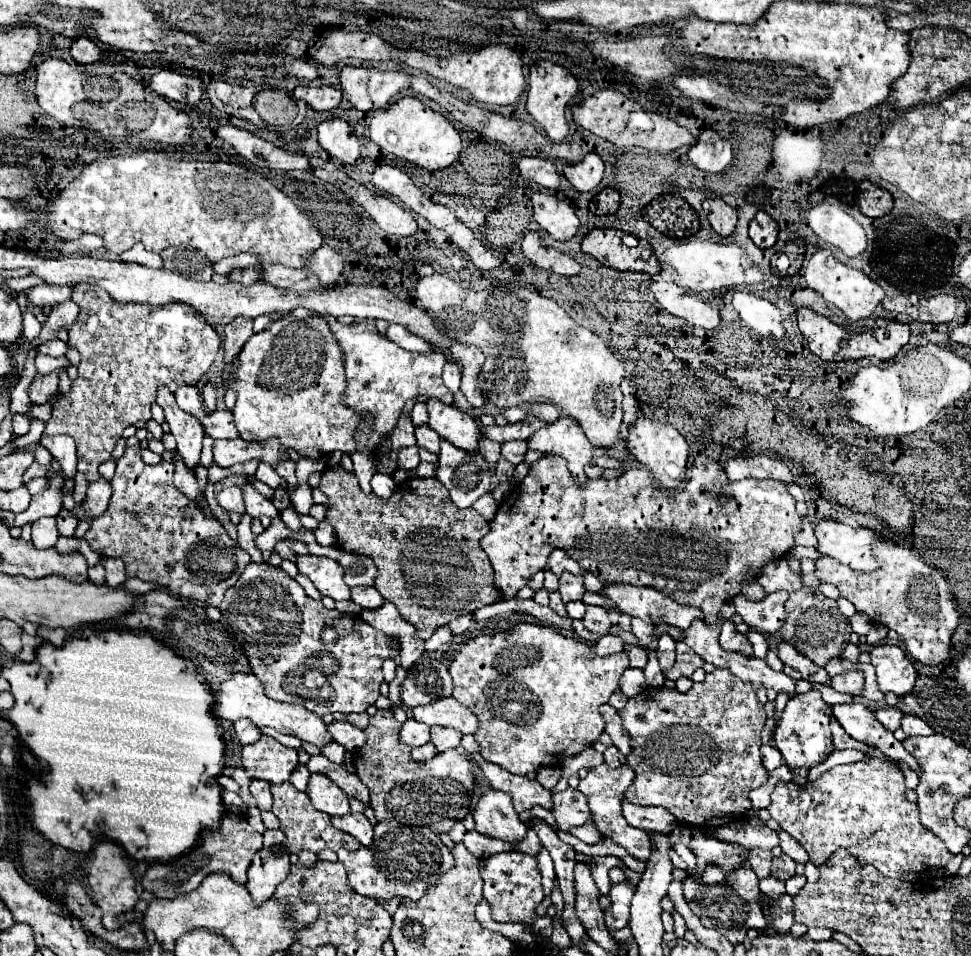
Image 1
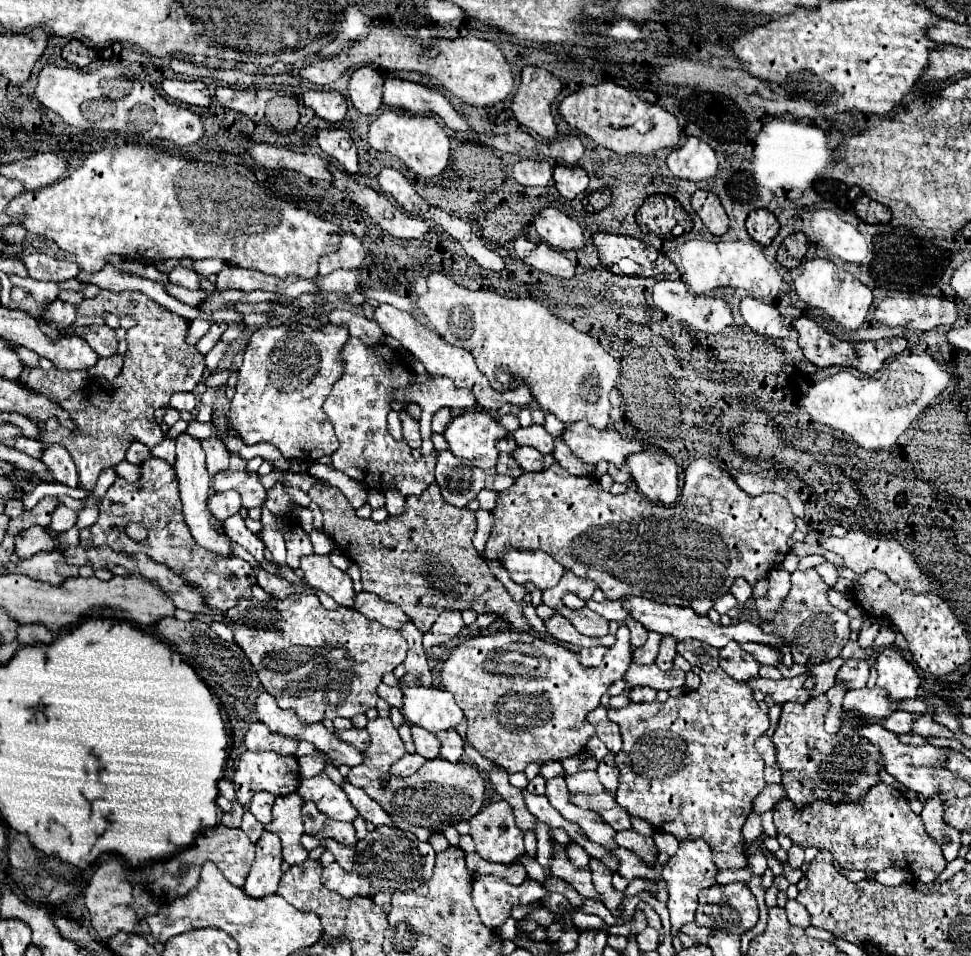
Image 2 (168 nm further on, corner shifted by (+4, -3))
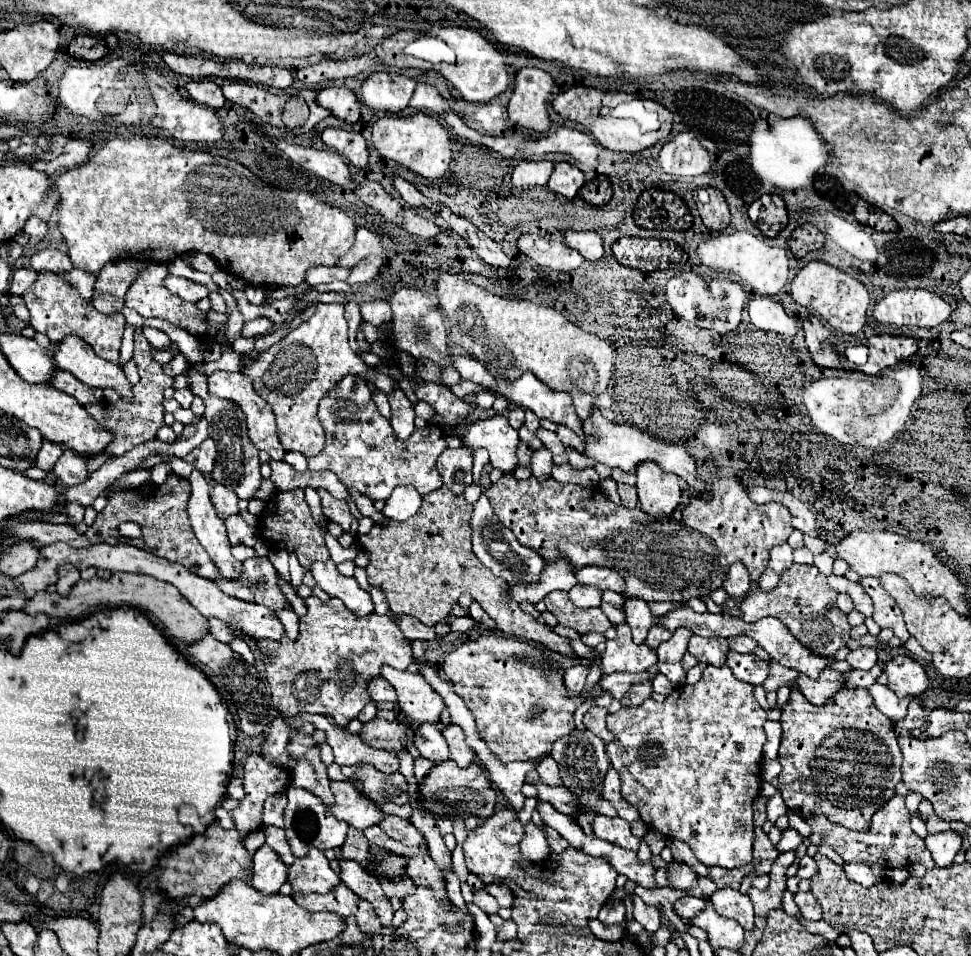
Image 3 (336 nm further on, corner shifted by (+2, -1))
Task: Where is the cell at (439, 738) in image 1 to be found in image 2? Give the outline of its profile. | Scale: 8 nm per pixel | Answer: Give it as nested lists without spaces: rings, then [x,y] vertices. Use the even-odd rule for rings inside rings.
[[[444,730],[444,732],[436,734],[436,736],[438,736],[438,740],[442,742],[440,756],[446,758],[446,760],[452,762],[452,764],[460,762],[462,756],[464,756],[464,742],[462,742],[462,738],[458,736],[458,732],[456,732],[456,730]]]

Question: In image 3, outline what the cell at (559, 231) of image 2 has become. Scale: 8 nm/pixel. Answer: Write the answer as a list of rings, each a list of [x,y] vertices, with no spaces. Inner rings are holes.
[[[566,230],[564,242],[578,250],[586,260],[600,260],[604,250],[602,250],[602,238],[598,232],[576,232],[576,230]]]

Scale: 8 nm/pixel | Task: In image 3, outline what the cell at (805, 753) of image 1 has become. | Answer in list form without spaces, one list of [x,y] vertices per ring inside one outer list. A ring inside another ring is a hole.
[[[864,688],[842,690],[834,696],[834,700],[828,700],[826,706],[814,706],[802,696],[802,692],[792,690],[782,708],[780,724],[782,744],[778,760],[782,764],[782,772],[778,774],[778,782],[786,806],[802,818],[824,814],[834,824],[842,824],[850,830],[866,830],[872,814],[894,796],[894,786],[902,780],[902,756],[896,742],[896,732],[892,722],[874,706],[870,692]]]

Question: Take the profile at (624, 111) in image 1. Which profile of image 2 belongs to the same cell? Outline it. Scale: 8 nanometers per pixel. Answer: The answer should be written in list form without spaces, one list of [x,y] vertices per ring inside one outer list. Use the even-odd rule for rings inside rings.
[[[604,82],[598,86],[584,86],[578,92],[566,96],[558,104],[558,112],[572,128],[578,128],[588,138],[592,138],[596,144],[630,156],[630,154],[650,154],[662,148],[674,148],[680,142],[680,130],[676,118],[666,112],[658,104],[650,104],[644,98],[624,90],[622,86],[616,86],[612,82]],[[638,118],[646,118],[648,126],[646,132],[640,132],[634,124]]]

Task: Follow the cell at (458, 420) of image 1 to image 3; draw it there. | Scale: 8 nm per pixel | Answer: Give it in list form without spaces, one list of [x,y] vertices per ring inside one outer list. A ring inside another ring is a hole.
[[[500,414],[468,424],[462,430],[462,446],[466,446],[470,452],[480,448],[488,450],[492,468],[502,472],[512,472],[516,468],[518,442],[518,432],[510,426],[508,418]]]

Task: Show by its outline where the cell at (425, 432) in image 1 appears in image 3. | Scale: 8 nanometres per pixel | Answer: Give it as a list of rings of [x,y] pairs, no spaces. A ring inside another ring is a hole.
[[[396,384],[396,390],[388,396],[388,402],[390,402],[390,408],[392,408],[392,418],[390,418],[390,424],[396,432],[398,438],[402,440],[408,440],[414,432],[414,408],[410,404],[410,400],[406,398],[406,394],[402,392],[402,388]]]

